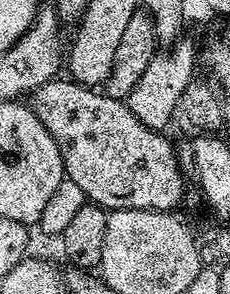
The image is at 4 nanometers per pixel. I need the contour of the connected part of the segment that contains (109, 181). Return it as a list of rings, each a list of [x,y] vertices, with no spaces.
[[[56,77],[41,85],[30,96],[31,110],[41,125],[49,129],[53,141],[57,141],[66,178],[77,181],[87,200],[104,209],[174,212],[177,208],[175,206],[183,199],[184,172],[179,166],[179,158],[175,156],[173,143],[166,139],[166,134],[141,125],[141,121],[133,117],[122,98],[114,99],[101,92],[102,90],[85,87],[70,78]]]

